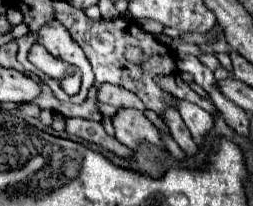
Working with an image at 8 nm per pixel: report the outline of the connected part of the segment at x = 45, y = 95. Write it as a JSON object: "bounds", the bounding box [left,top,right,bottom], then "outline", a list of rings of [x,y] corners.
{"bounds":[30,77,58,111],"outline":[[[32,77],[34,81],[36,81],[40,88],[41,88],[41,93],[39,95],[39,98],[34,99],[34,101],[30,101],[32,105],[38,105],[41,109],[49,109],[53,111],[57,111],[57,104],[58,104],[58,99],[54,97],[51,89],[42,83],[42,81],[38,77]]]}

